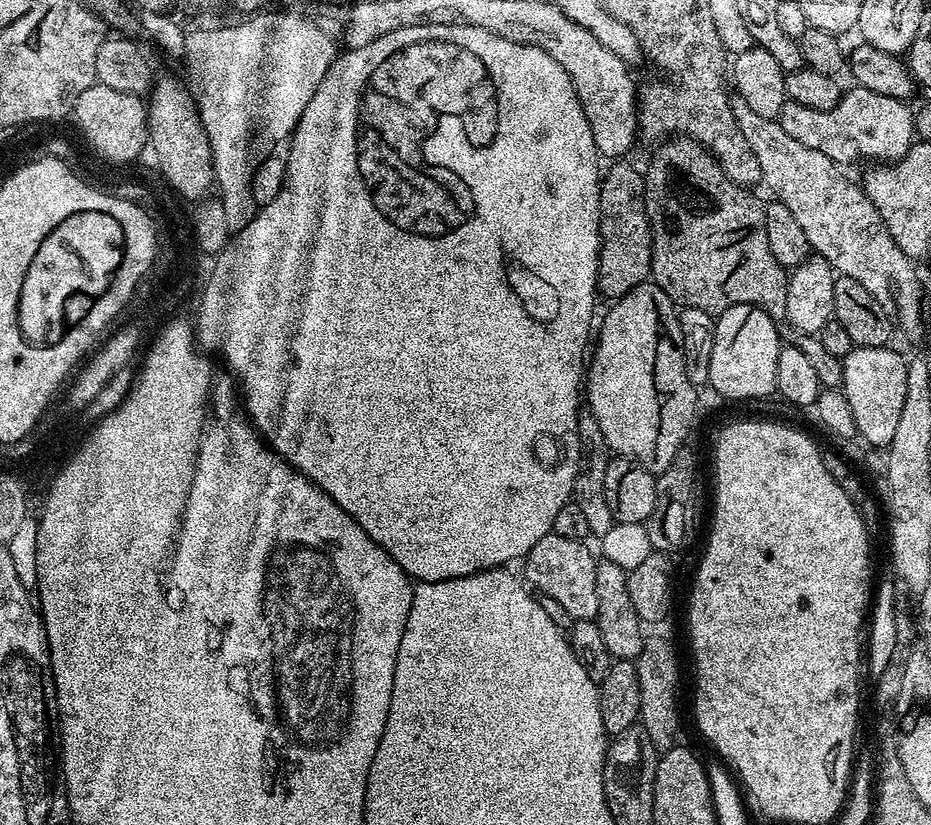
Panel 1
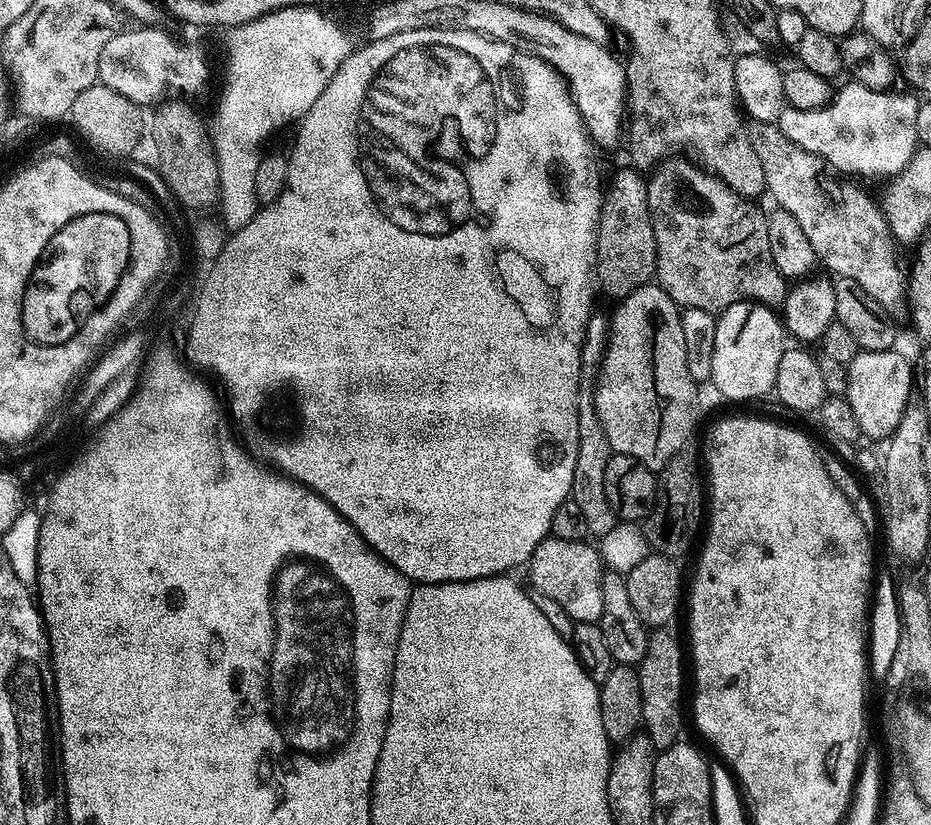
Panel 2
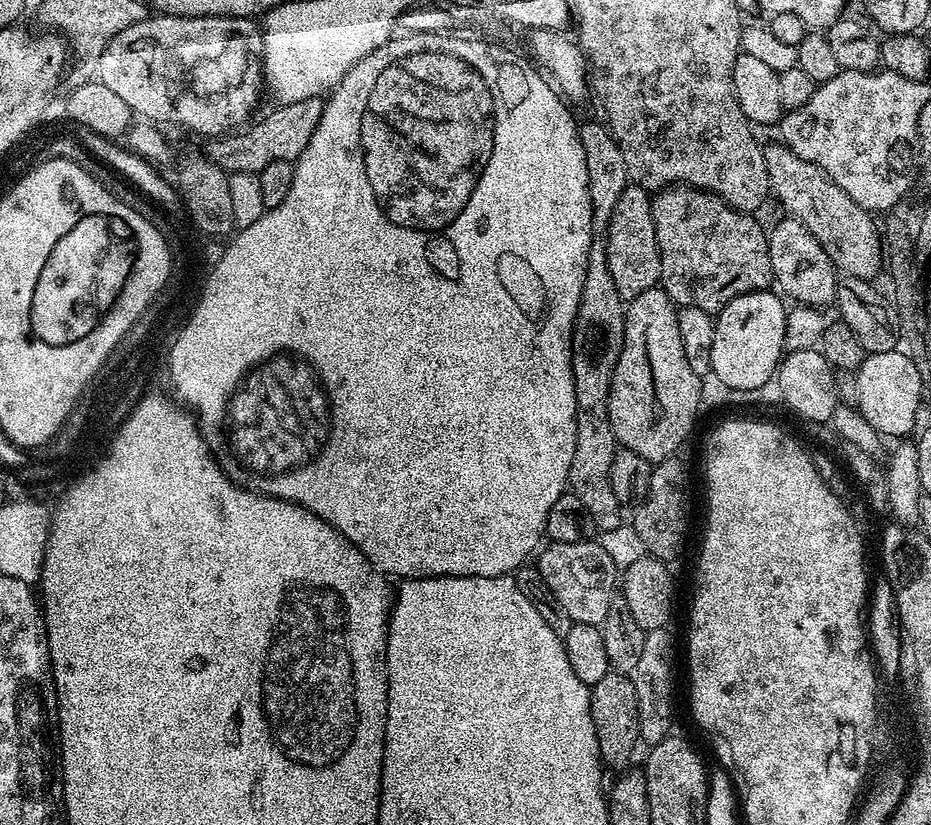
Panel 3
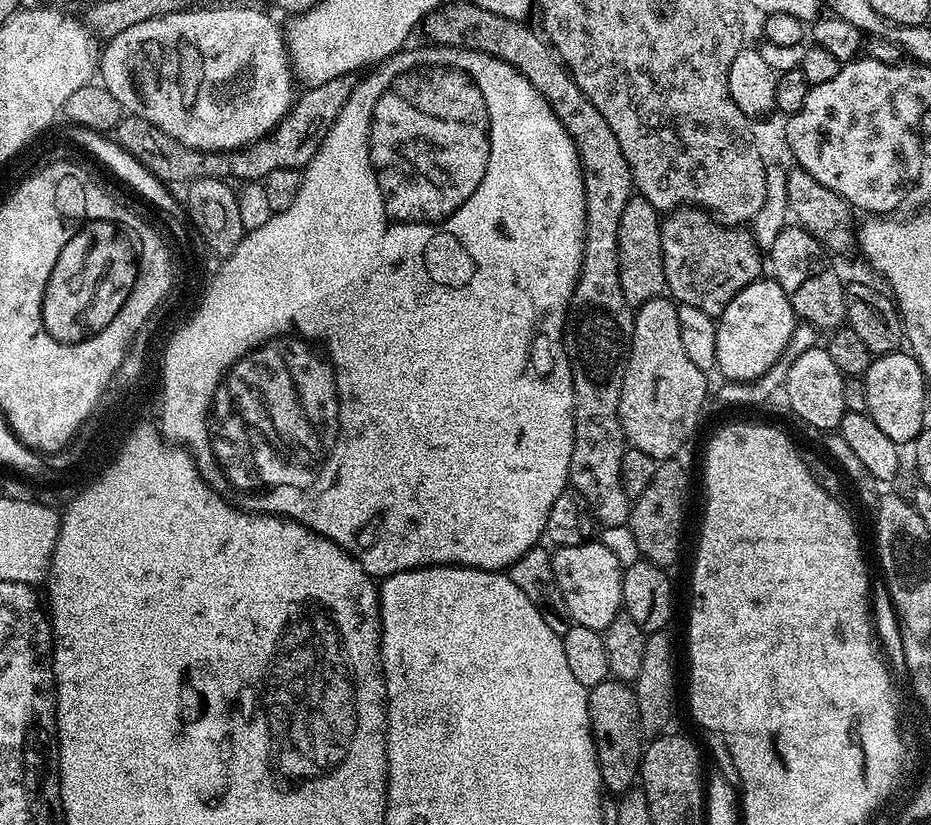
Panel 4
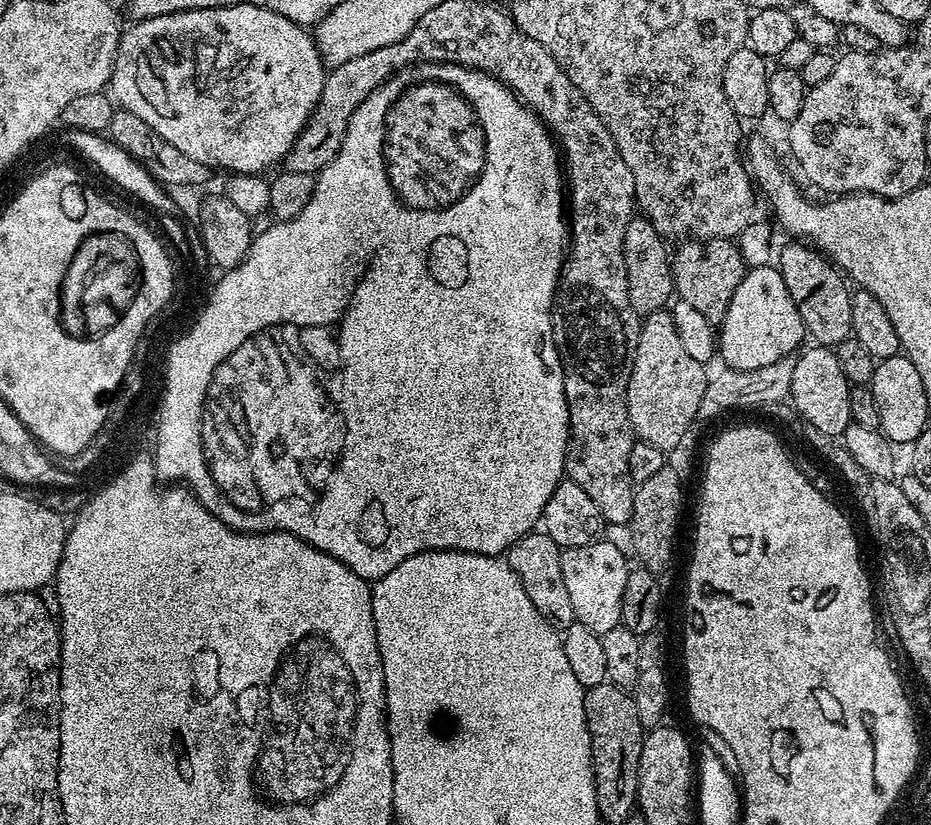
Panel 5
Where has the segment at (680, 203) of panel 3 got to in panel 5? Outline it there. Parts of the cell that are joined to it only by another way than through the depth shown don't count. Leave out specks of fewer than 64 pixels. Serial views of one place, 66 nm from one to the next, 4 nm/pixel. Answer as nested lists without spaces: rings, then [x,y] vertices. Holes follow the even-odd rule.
[[[685,239],[680,249],[675,249],[672,261],[672,282],[674,292],[679,299],[690,302],[697,307],[713,326],[719,326],[724,322],[724,315],[730,306],[730,298],[734,298],[734,290],[738,288],[738,282],[742,280],[746,271],[746,263],[737,245],[731,240],[693,240]]]

